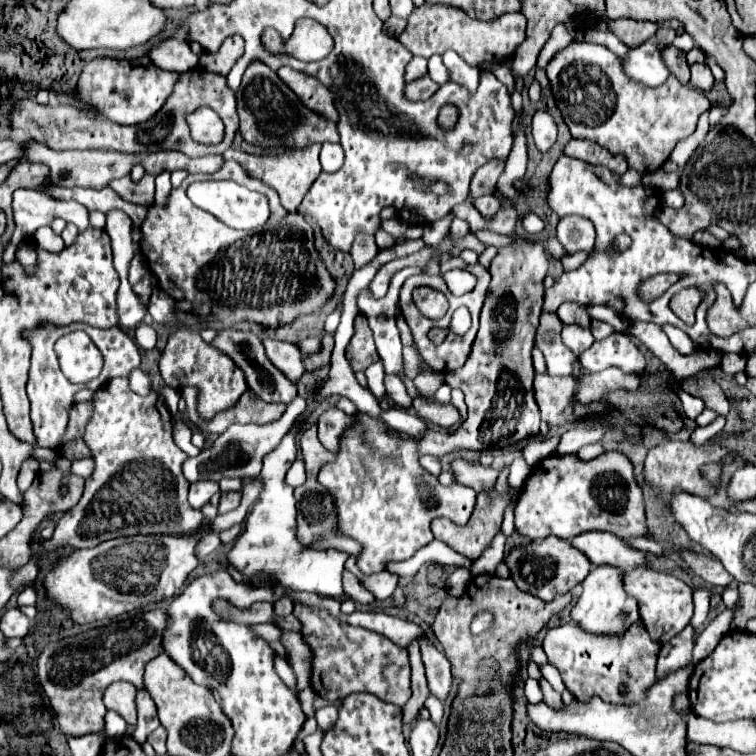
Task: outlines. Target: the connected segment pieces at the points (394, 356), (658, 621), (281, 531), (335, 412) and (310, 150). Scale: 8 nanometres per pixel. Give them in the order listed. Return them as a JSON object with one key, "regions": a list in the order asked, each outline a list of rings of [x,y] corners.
{"regions":[[[[418,266],[407,267],[399,271],[391,279],[391,281],[397,281],[391,285],[393,286],[391,294],[387,294],[381,300],[373,298],[369,294],[369,290],[363,290],[359,294],[359,302],[357,302],[359,310],[365,312],[365,316],[369,320],[369,326],[375,336],[377,352],[385,364],[387,374],[401,376],[401,368],[403,368],[403,358],[401,358],[403,344],[401,344],[401,336],[399,336],[399,328],[397,328],[399,290],[407,278],[423,273],[424,269]]],[[[637,568],[623,574],[623,588],[639,602],[641,620],[645,622],[649,636],[659,644],[665,644],[677,636],[693,616],[693,588],[671,574],[651,568]]],[[[299,416],[293,422],[291,430],[285,434],[285,438],[281,440],[281,444],[265,458],[263,470],[259,474],[259,480],[263,480],[265,484],[263,492],[245,520],[245,530],[233,544],[233,550],[229,552],[229,562],[245,576],[253,576],[255,572],[269,572],[269,574],[277,574],[277,584],[285,588],[307,590],[321,596],[339,598],[345,594],[341,576],[343,576],[343,564],[347,560],[347,554],[335,548],[307,550],[307,546],[299,544],[295,538],[297,510],[295,510],[293,488],[285,484],[285,474],[293,464],[293,460],[297,458],[297,434],[303,424],[305,424],[305,416]]],[[[329,408],[319,416],[319,440],[321,444],[335,452],[339,446],[339,436],[345,432],[345,426],[349,426],[349,422],[355,422],[355,418],[349,418],[347,414],[343,414],[339,408]]],[[[311,144],[311,146],[301,148],[301,150],[283,150],[279,154],[257,156],[257,154],[247,154],[247,152],[229,148],[223,156],[225,156],[225,160],[241,162],[251,174],[255,174],[255,178],[261,178],[265,184],[273,186],[279,192],[279,198],[281,198],[283,207],[289,212],[297,212],[299,204],[301,204],[301,198],[307,194],[307,190],[311,188],[311,184],[321,174],[319,150],[321,150],[319,144]]]]}

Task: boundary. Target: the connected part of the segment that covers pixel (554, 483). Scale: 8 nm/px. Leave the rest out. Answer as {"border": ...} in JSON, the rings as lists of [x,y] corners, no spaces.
{"border":[[[605,452],[589,462],[577,458],[577,454],[547,456],[545,460],[535,464],[531,474],[527,476],[513,514],[515,514],[515,528],[527,542],[541,542],[547,536],[557,536],[567,540],[589,530],[601,530],[601,528],[579,528],[579,526],[603,526],[607,532],[613,534],[633,534],[633,536],[647,534],[643,492],[635,480],[633,464],[621,452]]]}

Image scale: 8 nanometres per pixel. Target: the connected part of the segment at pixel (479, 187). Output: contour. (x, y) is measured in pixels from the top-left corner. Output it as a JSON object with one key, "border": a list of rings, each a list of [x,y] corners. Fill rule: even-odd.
{"border":[[[489,160],[487,166],[479,168],[471,180],[471,192],[469,192],[469,202],[473,202],[475,198],[479,196],[485,196],[487,192],[493,192],[495,190],[495,184],[497,184],[497,178],[501,176],[505,168],[505,162],[503,160]]]}

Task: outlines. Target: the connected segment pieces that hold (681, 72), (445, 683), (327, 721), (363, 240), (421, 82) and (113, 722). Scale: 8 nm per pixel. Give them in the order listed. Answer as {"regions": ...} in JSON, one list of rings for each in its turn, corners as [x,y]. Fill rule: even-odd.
{"regions":[[[[667,46],[662,50],[664,60],[667,60],[669,68],[673,70],[675,78],[681,80],[683,84],[689,82],[689,64],[687,64],[687,58],[685,58],[685,52],[673,48],[673,46]]],[[[427,638],[421,640],[421,656],[423,656],[425,672],[427,672],[429,690],[435,698],[439,698],[443,702],[449,696],[449,688],[453,682],[451,664],[445,658],[445,654],[439,652]]],[[[327,706],[327,708],[321,708],[321,710],[317,710],[317,722],[319,722],[319,728],[323,730],[323,732],[327,732],[327,730],[331,730],[333,726],[335,726],[335,722],[337,722],[337,708],[335,706]]],[[[357,234],[351,248],[351,258],[353,258],[355,268],[367,266],[369,262],[375,260],[377,254],[379,254],[379,246],[375,244],[375,238],[369,234]]],[[[425,74],[425,76],[409,82],[407,88],[405,88],[405,94],[407,94],[407,98],[413,98],[413,100],[417,102],[417,100],[427,100],[427,98],[431,98],[437,90],[439,90],[439,84],[433,82],[433,80]]],[[[109,710],[107,716],[105,716],[105,732],[107,732],[107,736],[125,734],[125,730],[127,730],[127,722],[125,722],[119,714],[113,714],[113,712]]]]}

